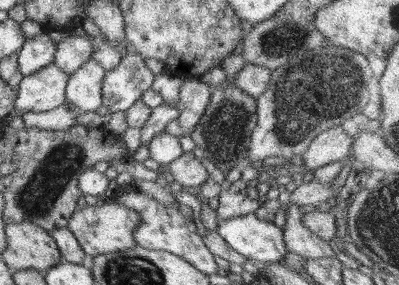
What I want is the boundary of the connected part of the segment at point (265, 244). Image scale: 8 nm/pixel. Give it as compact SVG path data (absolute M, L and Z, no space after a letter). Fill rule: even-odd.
M255 212L225 220L217 232L248 260L278 262L287 252L283 230Z

